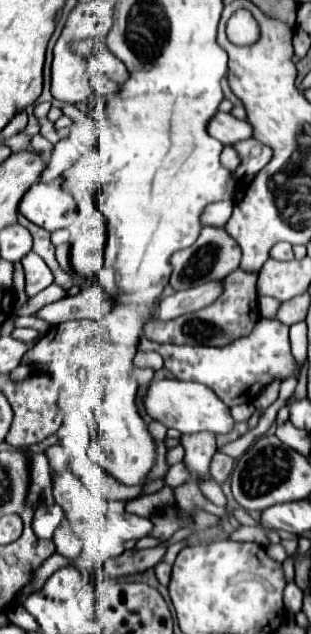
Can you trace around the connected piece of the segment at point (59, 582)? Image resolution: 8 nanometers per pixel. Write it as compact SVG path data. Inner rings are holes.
M67 564L63 568L59 568L43 586L43 594L55 600L67 600L71 596L75 596L75 592L79 592L83 586L83 578L81 572L73 566Z

